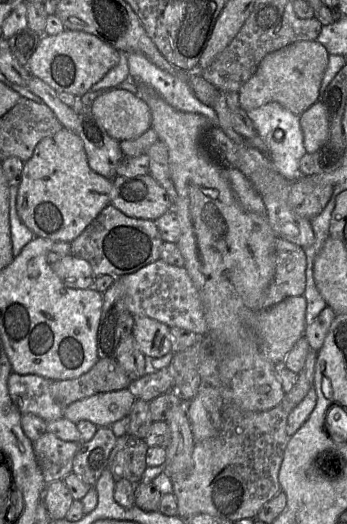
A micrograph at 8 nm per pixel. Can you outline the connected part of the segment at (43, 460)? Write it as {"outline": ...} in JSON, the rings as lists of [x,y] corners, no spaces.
{"outline":[[[48,431],[33,442],[33,450],[47,485],[72,473],[77,449],[77,442],[64,441]]]}

